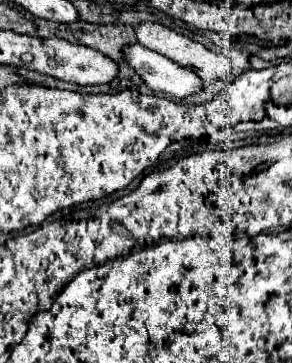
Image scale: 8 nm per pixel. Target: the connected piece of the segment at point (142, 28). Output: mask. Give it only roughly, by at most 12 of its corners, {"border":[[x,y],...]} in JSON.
{"border":[[162,24],[136,26],[138,42],[210,84],[232,72],[224,54]]}

